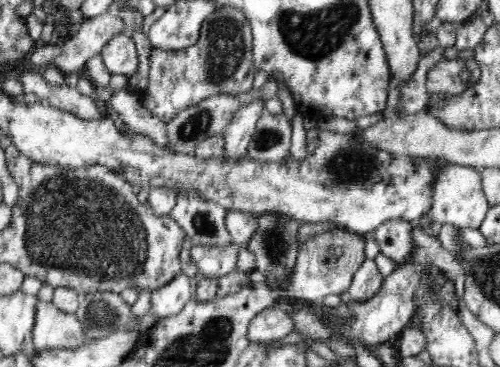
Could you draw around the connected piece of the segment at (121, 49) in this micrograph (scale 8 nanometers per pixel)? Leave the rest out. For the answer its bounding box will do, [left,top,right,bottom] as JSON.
[100,31,138,77]

